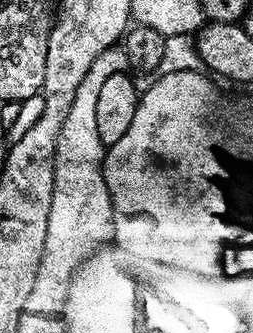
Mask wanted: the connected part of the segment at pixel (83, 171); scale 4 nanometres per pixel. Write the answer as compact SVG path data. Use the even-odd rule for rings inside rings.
M107 48L90 63L90 71L82 83L78 83L77 94L70 106L70 113L66 115L66 123L62 123L62 135L56 148L56 166L54 167L54 199L50 203L50 219L46 231L46 247L40 264L40 279L38 282L39 296L44 296L40 309L44 313L63 314L69 296L70 286L77 270L88 258L100 252L116 236L116 219L112 215L112 197L108 194L106 179L104 178L104 155L106 146L102 139L98 139L98 95L102 83L110 79L110 75L125 72L129 68L128 57L123 48Z

